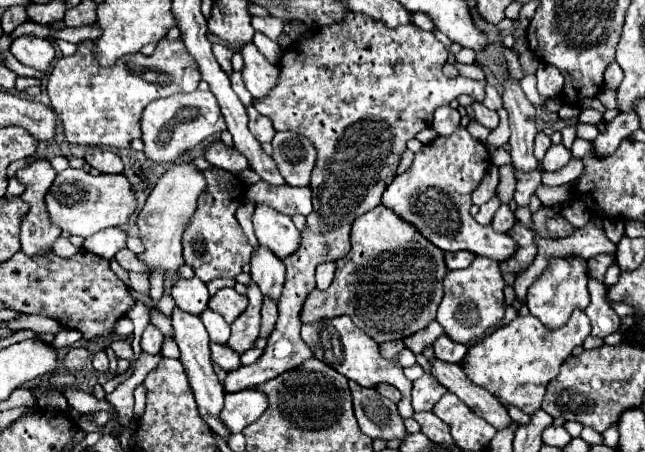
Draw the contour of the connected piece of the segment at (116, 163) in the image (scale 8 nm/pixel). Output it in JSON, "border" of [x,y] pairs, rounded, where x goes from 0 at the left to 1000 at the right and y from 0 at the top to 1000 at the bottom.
{"border":[[[140,327],[130,350],[143,372],[149,372],[155,381],[164,381],[164,385],[186,385],[189,381],[189,354],[164,327]]]}

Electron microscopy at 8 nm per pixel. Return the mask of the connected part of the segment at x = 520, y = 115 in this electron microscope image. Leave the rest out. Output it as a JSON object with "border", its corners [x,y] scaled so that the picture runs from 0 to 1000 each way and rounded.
{"border":[[[784,177],[781,190],[781,239],[791,252],[791,327],[794,327],[794,358],[803,376],[828,376],[834,372],[834,354],[825,341],[825,319],[831,301],[831,279],[828,279],[828,235],[819,226],[812,204],[806,199],[803,181]]]}

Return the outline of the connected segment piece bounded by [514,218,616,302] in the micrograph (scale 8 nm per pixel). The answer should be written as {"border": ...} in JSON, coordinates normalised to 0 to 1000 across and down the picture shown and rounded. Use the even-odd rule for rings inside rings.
{"border":[[[912,487],[912,496],[905,496],[902,504],[896,504],[887,522],[881,527],[868,527],[868,531],[847,531],[847,527],[831,527],[834,535],[834,566],[831,580],[825,580],[825,588],[806,606],[806,615],[797,619],[797,646],[800,646],[800,664],[812,668],[816,659],[816,642],[819,633],[831,619],[831,606],[843,602],[843,588],[850,584],[853,571],[859,566],[902,566],[902,571],[915,571],[924,562],[952,562],[955,540],[949,540],[930,491],[927,487]]]}

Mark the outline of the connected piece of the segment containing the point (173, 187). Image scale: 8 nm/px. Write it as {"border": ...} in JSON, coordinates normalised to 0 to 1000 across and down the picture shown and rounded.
{"border":[[[298,350],[270,363],[260,372],[242,403],[239,420],[233,425],[226,456],[214,473],[214,504],[217,504],[217,531],[226,544],[226,558],[217,562],[214,571],[229,580],[233,597],[239,593],[254,593],[257,611],[273,606],[276,593],[285,584],[282,571],[282,518],[288,509],[288,496],[304,465],[307,434],[319,420],[319,398],[313,376],[307,376],[298,363]]]}

